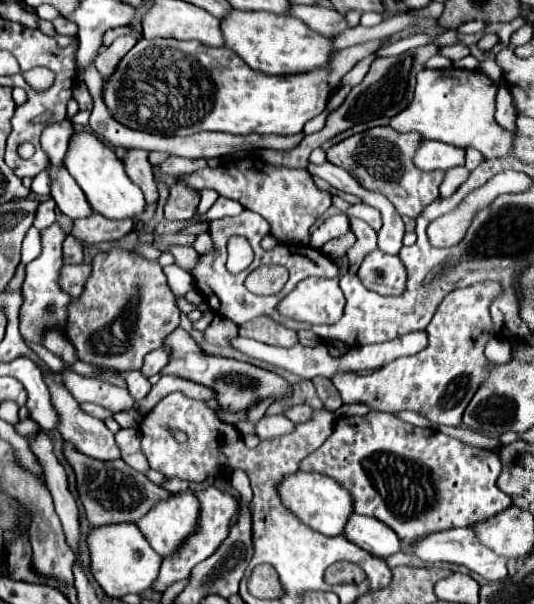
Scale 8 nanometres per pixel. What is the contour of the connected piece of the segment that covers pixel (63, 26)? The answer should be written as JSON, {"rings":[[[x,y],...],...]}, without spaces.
{"rings":[[[56,17],[56,19],[52,21],[52,25],[54,25],[54,29],[56,29],[58,35],[72,35],[72,33],[78,31],[78,27],[76,27],[72,21],[64,19],[64,17]]]}

